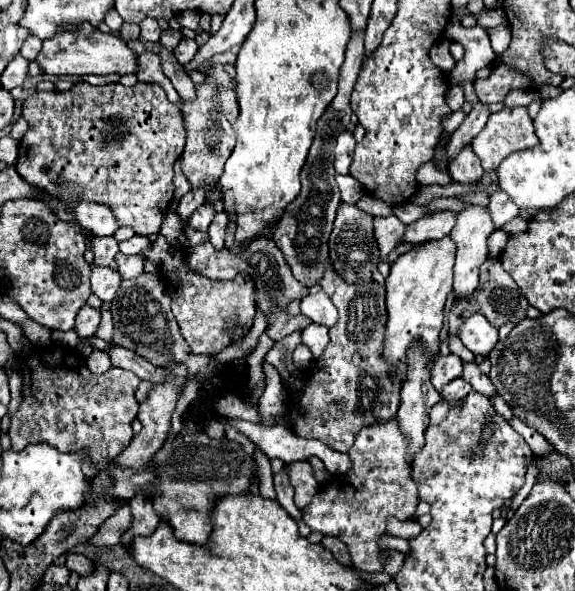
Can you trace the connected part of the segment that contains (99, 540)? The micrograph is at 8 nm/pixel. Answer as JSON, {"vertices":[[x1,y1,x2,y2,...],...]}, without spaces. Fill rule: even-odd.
{"vertices":[[121,505,99,529,97,533,89,539,91,545,95,547,113,547,119,543,121,535,125,533,125,529,129,529,129,505]]}

